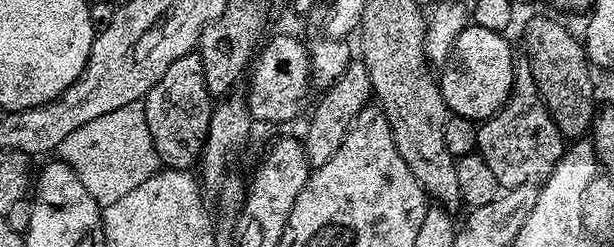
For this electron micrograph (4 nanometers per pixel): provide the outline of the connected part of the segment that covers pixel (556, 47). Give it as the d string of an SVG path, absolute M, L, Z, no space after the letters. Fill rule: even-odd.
M533 19L525 27L525 55L529 58L526 59L527 65L535 77L537 92L541 95L545 108L555 121L561 136L569 141L582 138L592 128L595 114L595 100L593 98L595 75L589 72L591 62L586 55L582 40L578 36L576 39L563 24L556 23L553 19Z

